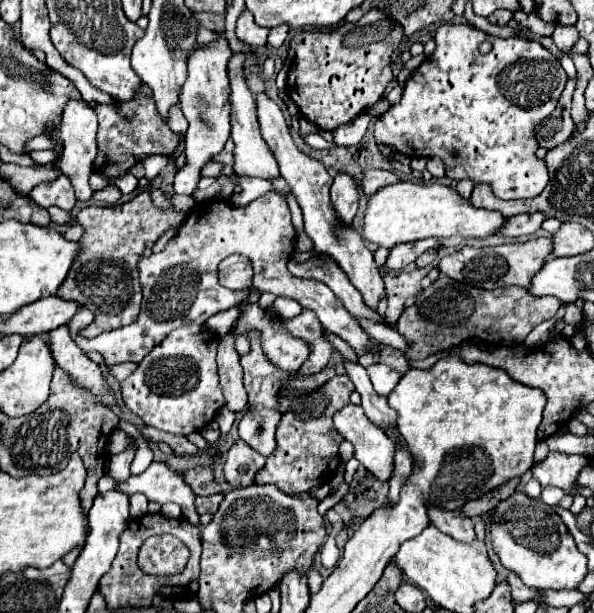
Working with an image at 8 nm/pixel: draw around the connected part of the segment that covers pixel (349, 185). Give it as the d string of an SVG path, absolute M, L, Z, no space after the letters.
M344 171L338 173L334 177L330 195L332 195L332 205L338 213L338 217L342 217L342 221L346 221L346 223L352 223L352 219L358 211L358 197L360 197L356 179Z

